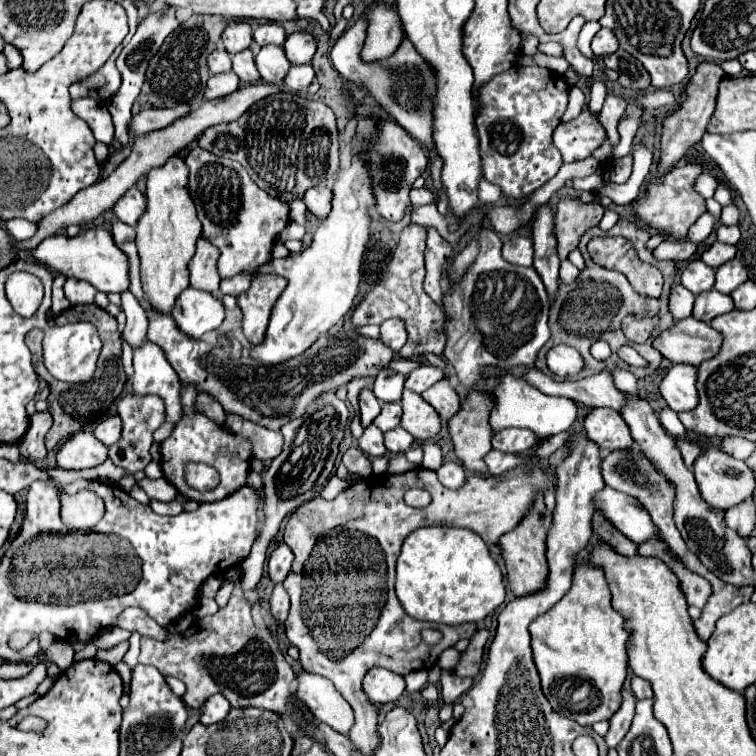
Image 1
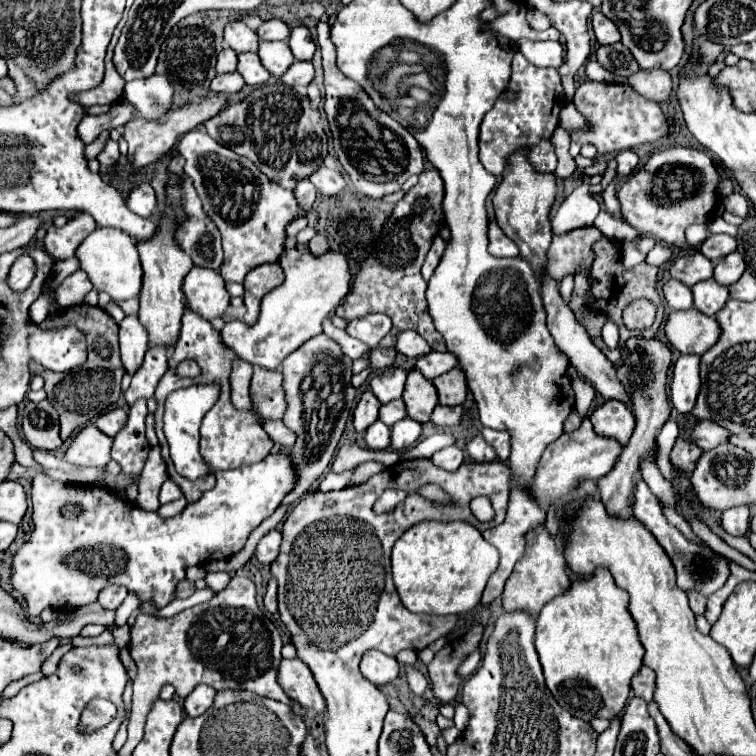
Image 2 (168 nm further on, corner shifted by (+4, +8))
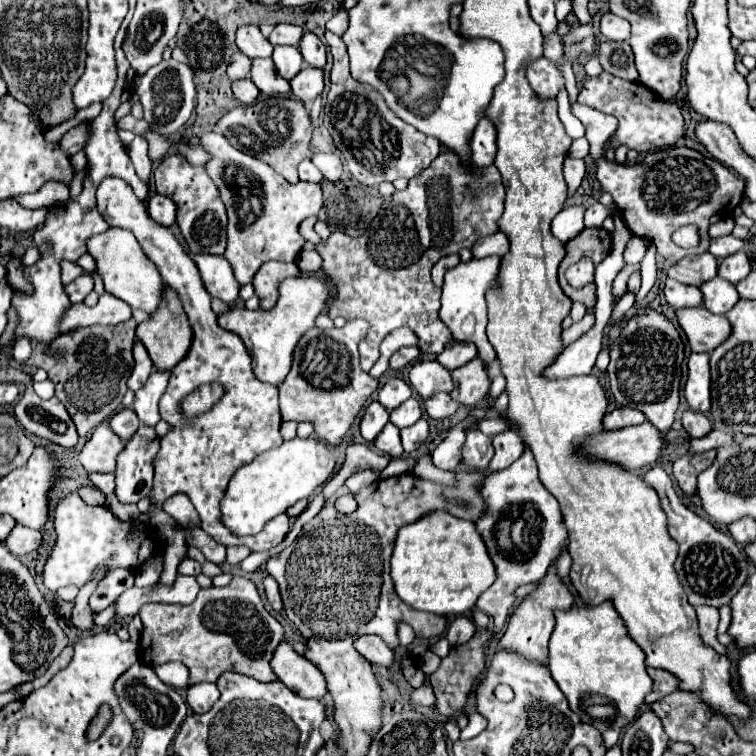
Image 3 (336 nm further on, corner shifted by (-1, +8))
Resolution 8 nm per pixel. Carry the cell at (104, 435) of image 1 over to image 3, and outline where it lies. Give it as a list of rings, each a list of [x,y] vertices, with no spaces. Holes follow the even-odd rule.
[[[129,408],[117,412],[113,418],[111,418],[111,430],[123,440],[123,442],[129,442],[131,436],[137,432],[139,428],[139,420],[137,420],[137,414]]]

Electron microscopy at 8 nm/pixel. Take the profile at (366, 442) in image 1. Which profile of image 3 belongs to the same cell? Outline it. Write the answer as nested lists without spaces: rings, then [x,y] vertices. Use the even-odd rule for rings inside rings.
[[[391,422],[385,424],[385,428],[381,430],[381,434],[377,436],[377,440],[373,442],[377,450],[381,450],[383,454],[391,456],[391,458],[399,458],[403,454],[403,446],[401,446],[401,438],[399,438],[399,428]]]

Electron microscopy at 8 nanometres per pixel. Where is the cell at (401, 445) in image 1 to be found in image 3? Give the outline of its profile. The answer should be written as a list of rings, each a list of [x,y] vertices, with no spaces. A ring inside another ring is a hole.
[[[421,418],[413,426],[407,426],[401,430],[401,442],[405,452],[413,452],[417,446],[421,446],[429,436],[429,424]]]

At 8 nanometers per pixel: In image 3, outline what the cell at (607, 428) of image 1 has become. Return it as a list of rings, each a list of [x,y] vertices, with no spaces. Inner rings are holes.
[[[623,406],[623,408],[615,408],[613,412],[605,414],[603,426],[605,426],[605,430],[619,430],[619,428],[643,424],[643,422],[645,422],[645,414],[641,414],[641,410],[633,410],[629,406]]]

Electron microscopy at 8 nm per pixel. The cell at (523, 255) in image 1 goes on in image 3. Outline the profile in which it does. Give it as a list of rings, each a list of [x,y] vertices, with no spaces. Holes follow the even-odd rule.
[[[495,232],[491,236],[479,238],[473,246],[473,256],[475,258],[485,258],[485,256],[505,256],[509,252],[509,240],[503,232]]]

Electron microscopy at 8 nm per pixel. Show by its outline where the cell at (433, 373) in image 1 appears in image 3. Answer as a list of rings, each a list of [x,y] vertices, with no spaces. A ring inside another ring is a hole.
[[[449,342],[449,346],[437,356],[437,360],[449,368],[449,370],[455,370],[463,364],[467,364],[469,360],[473,360],[477,356],[477,346],[471,344],[471,342]]]

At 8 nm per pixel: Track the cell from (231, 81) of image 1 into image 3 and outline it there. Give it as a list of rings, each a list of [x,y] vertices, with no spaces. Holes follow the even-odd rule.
[[[251,78],[235,80],[235,82],[233,82],[233,94],[235,94],[235,98],[237,98],[241,104],[245,104],[245,106],[255,104],[257,98],[259,98],[259,90],[257,90],[257,86],[251,82]]]

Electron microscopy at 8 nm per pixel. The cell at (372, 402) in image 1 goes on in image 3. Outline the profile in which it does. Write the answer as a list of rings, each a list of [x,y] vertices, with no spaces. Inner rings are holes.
[[[371,402],[361,420],[361,436],[367,442],[373,442],[387,422],[389,422],[389,412],[379,402]]]

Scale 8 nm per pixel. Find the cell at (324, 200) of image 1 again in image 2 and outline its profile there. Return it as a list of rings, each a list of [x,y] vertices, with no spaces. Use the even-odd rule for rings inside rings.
[[[326,166],[318,168],[318,170],[310,176],[310,182],[316,186],[316,190],[318,190],[322,196],[334,196],[334,194],[338,194],[338,192],[346,186],[342,174],[336,172],[336,170],[330,170],[330,168],[326,168]]]

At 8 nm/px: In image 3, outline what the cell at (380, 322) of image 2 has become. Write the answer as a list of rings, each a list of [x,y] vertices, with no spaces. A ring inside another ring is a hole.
[[[356,319],[353,322],[347,322],[339,330],[331,330],[331,336],[335,336],[337,342],[345,344],[349,354],[351,354],[351,376],[349,376],[349,382],[345,386],[335,386],[331,390],[309,386],[309,382],[305,378],[301,378],[301,374],[299,374],[299,360],[293,362],[291,372],[289,372],[289,380],[285,380],[279,386],[279,404],[281,404],[283,420],[297,420],[297,422],[311,420],[315,424],[315,436],[325,440],[329,446],[337,446],[343,440],[343,436],[351,428],[351,422],[357,416],[357,412],[363,408],[363,404],[369,400],[369,396],[379,388],[379,380],[369,376],[367,372],[363,372],[359,366],[357,344],[361,338],[365,338],[365,330],[367,329],[368,324],[366,325],[365,320]]]

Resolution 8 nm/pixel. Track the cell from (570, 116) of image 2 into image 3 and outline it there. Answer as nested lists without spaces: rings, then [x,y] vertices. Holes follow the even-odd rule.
[[[573,104],[571,108],[573,116],[577,116],[583,126],[585,126],[585,138],[589,140],[591,148],[589,148],[589,156],[597,162],[597,180],[601,184],[601,192],[609,192],[613,196],[613,202],[619,210],[619,214],[623,216],[623,220],[627,222],[629,230],[639,236],[639,238],[645,238],[649,242],[655,244],[657,248],[657,254],[663,256],[665,260],[681,260],[683,256],[687,254],[693,254],[693,252],[685,252],[681,250],[679,246],[675,246],[671,242],[671,234],[679,228],[679,226],[685,226],[685,224],[697,224],[701,226],[701,244],[699,244],[699,254],[707,252],[709,250],[709,226],[715,224],[717,220],[723,220],[723,218],[729,218],[733,216],[733,210],[739,206],[739,202],[743,200],[743,190],[745,190],[745,180],[741,176],[737,176],[735,172],[731,172],[729,168],[725,168],[721,162],[713,160],[711,156],[705,156],[697,150],[691,150],[691,148],[663,148],[663,150],[657,150],[657,152],[649,152],[641,162],[635,162],[635,164],[621,164],[617,160],[607,160],[605,154],[603,154],[603,146],[607,142],[607,138],[617,130],[617,120],[609,114],[603,114],[595,108],[589,108],[589,106],[583,106],[583,104]]]

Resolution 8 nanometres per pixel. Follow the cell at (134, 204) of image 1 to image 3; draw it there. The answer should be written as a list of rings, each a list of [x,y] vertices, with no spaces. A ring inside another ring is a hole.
[[[153,194],[149,198],[149,204],[147,204],[147,210],[149,210],[149,216],[161,224],[161,226],[171,226],[175,222],[175,214],[177,214],[177,206],[171,198],[167,196],[161,196],[161,194]]]

